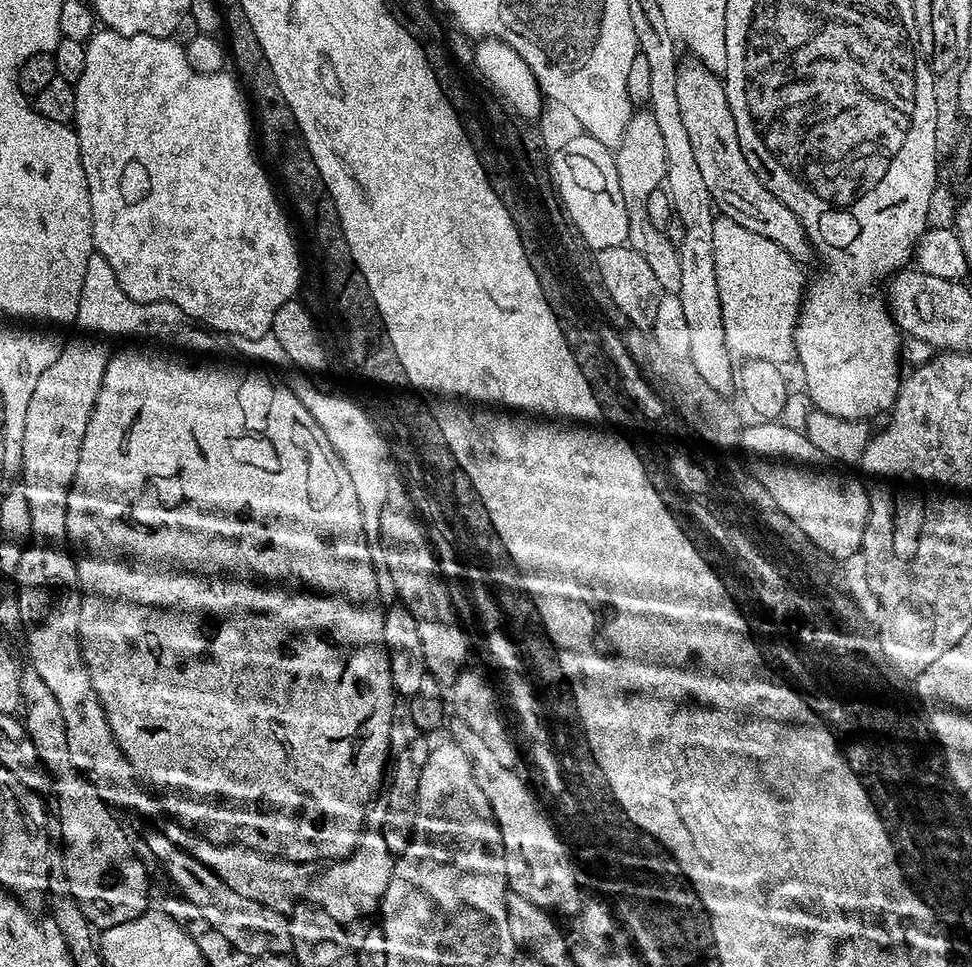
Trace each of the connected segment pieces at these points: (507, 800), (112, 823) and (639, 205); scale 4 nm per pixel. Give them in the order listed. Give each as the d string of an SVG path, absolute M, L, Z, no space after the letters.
M453 719L451 723L451 739L470 758L474 778L482 794L486 794L488 805L492 808L492 817L496 819L496 825L500 827L500 845L504 847L508 887L511 891L522 894L522 898L529 900L532 897L532 864L538 864L544 860L554 862L556 856L558 860L562 860L562 846L565 841L561 833L559 831L556 833L552 829L551 822L540 813L531 790L524 785L524 780L519 776L518 771L502 766L465 722Z
M24 666L20 669L20 703L22 705L24 728L30 734L30 742L34 742L34 750L38 750L40 763L44 765L44 768L50 777L51 791L53 793L56 791L56 800L60 803L60 813L58 813L58 819L61 822L60 844L62 845L64 852L66 880L67 882L70 882L70 894L77 900L78 906L81 907L83 914L86 916L93 929L103 930L110 926L122 926L124 922L130 922L134 918L138 918L143 912L148 911L150 907L150 901L148 901L148 868L140 861L140 856L136 853L136 848L132 845L131 838L124 833L123 826L116 821L117 813L110 807L109 801L102 799L98 794L96 787L94 787L94 785L92 785L74 766L74 762L70 758L70 745L66 743L66 722L62 718L62 709L60 709L58 702L54 699L54 694L51 692L50 686L46 686L46 682L42 682L38 670L34 670L30 666Z
M636 110L626 122L626 130L619 144L614 149L616 169L618 170L618 186L622 190L622 202L626 204L628 219L628 242L642 259L654 270L654 278L658 278L658 286L667 292L679 293L682 277L678 267L678 247L671 245L666 234L650 222L650 214L646 214L646 198L656 188L661 187L666 174L666 146L662 146L662 134L658 131L658 122L654 122L651 110Z

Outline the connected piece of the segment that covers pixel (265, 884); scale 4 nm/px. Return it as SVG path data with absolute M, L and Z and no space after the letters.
M171 818L165 821L162 831L166 838L170 838L170 842L174 842L174 846L198 858L198 862L218 874L218 878L222 878L230 890L235 890L237 894L243 894L254 902L262 902L262 906L284 910L297 902L312 904L315 908L326 909L330 918L348 926L351 925L351 920L360 920L371 912L373 915L379 909L380 899L390 882L394 854L386 846L386 838L379 827L365 827L360 833L356 849L343 860L295 864L289 860L278 860L274 856L261 856L253 848L235 842L215 844Z

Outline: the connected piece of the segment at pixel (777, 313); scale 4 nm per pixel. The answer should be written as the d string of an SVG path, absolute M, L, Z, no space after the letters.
M721 215L716 216L716 221L714 222L714 274L718 282L718 298L720 299L720 310L722 312L724 341L733 357L739 358L741 361L765 360L775 364L786 362L795 357L796 343L794 342L794 334L796 333L796 318L800 315L800 305L806 291L806 276L804 280L804 276L800 272L803 272L801 265L792 260L790 254L786 254L786 250L782 250L782 246L770 242L770 238L764 238L762 234L754 234L754 230L746 230L746 226L738 226L738 222L734 222L730 218Z

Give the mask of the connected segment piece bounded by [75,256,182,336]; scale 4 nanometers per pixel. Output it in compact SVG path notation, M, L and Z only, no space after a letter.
M100 256L100 262L86 262L86 278L82 278L82 298L78 298L78 314L75 327L89 332L92 336L136 336L147 324L156 328L172 328L182 320L178 306L158 302L157 304L139 304L118 286L110 262Z

